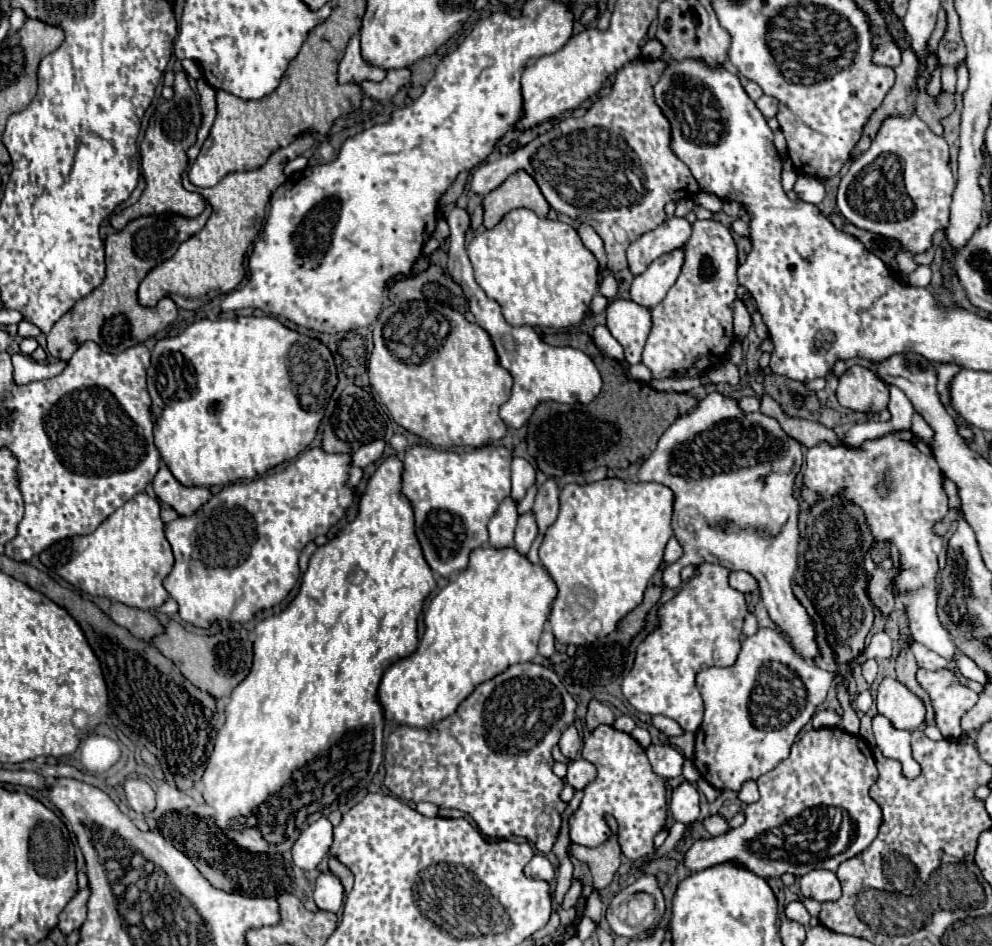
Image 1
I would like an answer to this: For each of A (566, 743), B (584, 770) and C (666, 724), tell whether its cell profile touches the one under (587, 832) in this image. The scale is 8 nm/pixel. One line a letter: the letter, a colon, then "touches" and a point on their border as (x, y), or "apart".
A: touches (581, 746)
B: touches (595, 769)
C: apart

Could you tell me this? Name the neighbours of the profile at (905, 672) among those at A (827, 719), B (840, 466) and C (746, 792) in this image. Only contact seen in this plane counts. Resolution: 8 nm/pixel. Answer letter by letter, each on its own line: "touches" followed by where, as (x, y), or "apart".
A: apart
B: touches (909, 622)
C: apart

